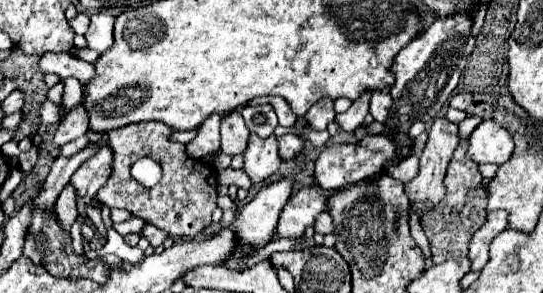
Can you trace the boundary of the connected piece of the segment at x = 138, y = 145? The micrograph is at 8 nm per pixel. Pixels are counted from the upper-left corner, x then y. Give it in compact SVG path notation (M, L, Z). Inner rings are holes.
M133 123L109 133L109 147L113 149L113 173L105 187L99 189L97 199L109 207L129 209L171 237L195 239L211 225L211 213L217 207L217 171L211 165L211 173L205 173L205 161L193 159L185 153L185 145L171 139L173 129L165 123ZM143 155L157 157L163 169L163 179L155 187L143 187L131 177L131 165Z

